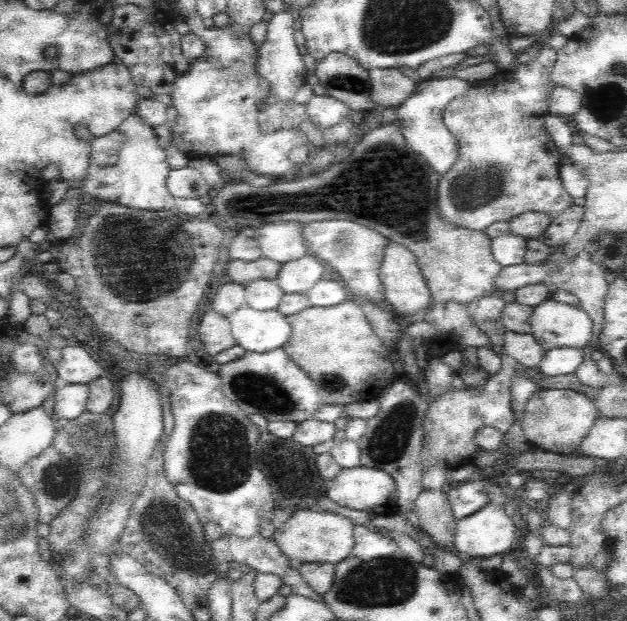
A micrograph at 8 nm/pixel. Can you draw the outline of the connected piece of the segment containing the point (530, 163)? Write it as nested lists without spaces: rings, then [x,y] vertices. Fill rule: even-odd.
[[[545,44],[545,47],[539,51],[539,55],[535,57],[535,61],[531,63],[520,64],[513,71],[500,70],[494,77],[490,79],[477,81],[471,84],[470,89],[461,96],[455,97],[445,109],[444,122],[447,129],[457,137],[459,143],[459,157],[456,157],[455,165],[449,169],[449,173],[445,173],[445,177],[441,177],[439,181],[439,197],[438,197],[438,212],[453,225],[465,227],[471,230],[484,231],[485,227],[489,227],[495,221],[509,221],[512,217],[521,215],[525,212],[541,212],[548,213],[551,217],[557,217],[563,213],[565,209],[573,205],[573,198],[563,188],[563,182],[560,177],[560,166],[562,155],[556,149],[550,133],[545,129],[545,115],[548,113],[548,98],[555,90],[555,83],[551,81],[550,76],[557,58],[557,51],[550,45]]]

